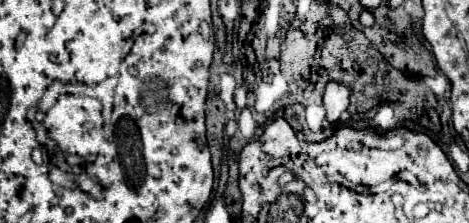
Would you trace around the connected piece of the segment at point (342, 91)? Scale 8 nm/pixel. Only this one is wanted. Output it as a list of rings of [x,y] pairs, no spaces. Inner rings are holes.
[[[328,82],[324,90],[324,108],[326,108],[326,118],[328,122],[338,122],[340,114],[348,108],[348,96],[350,90],[340,84],[340,82]]]

